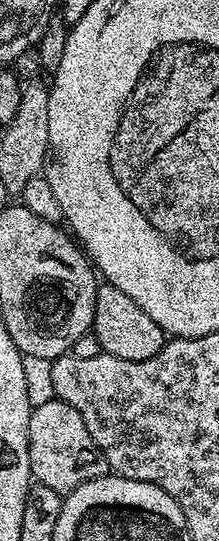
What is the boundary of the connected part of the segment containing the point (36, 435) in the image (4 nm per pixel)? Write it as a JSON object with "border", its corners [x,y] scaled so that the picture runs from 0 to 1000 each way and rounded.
{"border":[[[242,739],[160,752],[137,769],[128,793],[128,834],[151,885],[210,902],[247,902],[279,917],[338,902],[498,874],[493,852],[429,821],[393,784],[320,747]]]}

